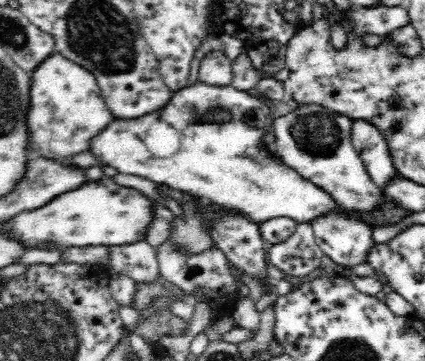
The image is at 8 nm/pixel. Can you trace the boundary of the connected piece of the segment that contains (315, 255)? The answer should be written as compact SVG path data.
M302 223L298 227L297 232L285 242L274 245L269 244L267 250L267 259L274 266L289 275L301 278L319 269L323 256L324 254L321 252L321 248L316 243L312 224L307 223Z

